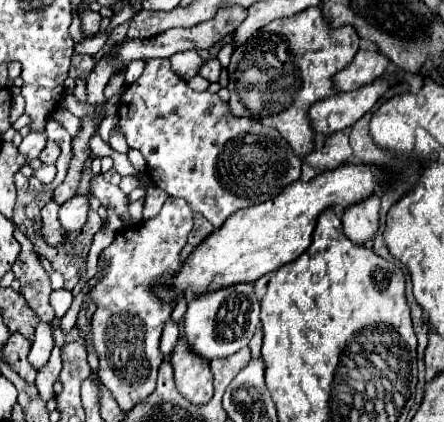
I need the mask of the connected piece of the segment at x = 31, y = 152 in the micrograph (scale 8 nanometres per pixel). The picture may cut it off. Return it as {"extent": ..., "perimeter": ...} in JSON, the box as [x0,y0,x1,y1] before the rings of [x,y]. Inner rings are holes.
{"extent":[18,131,48,159],"perimeter":[[[30,131],[30,133],[22,139],[22,143],[18,145],[18,149],[20,149],[20,153],[22,153],[24,157],[36,159],[36,157],[42,153],[46,141],[48,141],[48,139],[46,139],[46,133],[44,133],[44,131],[40,131],[40,133]]]}

